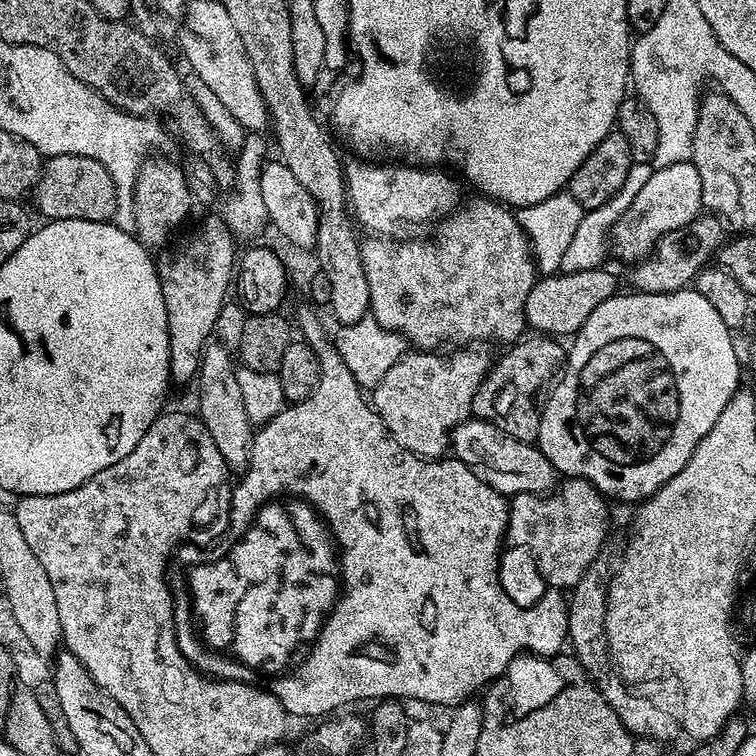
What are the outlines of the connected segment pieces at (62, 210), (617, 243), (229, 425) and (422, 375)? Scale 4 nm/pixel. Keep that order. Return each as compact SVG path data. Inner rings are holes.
M78 154L49 156L43 161L40 177L34 189L36 208L49 220L89 220L105 223L117 215L116 208L121 207L114 178L102 162ZM113 215L113 216L112 216Z
M690 162L656 168L649 181L639 190L626 214L619 219L610 233L612 252L622 260L634 264L647 256L670 230L678 230L701 215L702 178Z
M209 342L205 345L198 369L198 381L200 380L198 415L206 430L210 430L210 438L214 438L214 446L218 446L218 454L222 454L229 469L243 470L247 468L248 456L252 453L254 426L250 418L246 418L246 406L242 403L242 393L236 377L237 367L233 353L224 344Z
M472 346L467 350L460 350L457 356L436 356L440 354L433 354L428 350L408 350L405 351L404 356L398 362L394 362L394 366L390 366L390 370L386 370L386 378L382 378L382 382L378 382L376 388L371 389L370 403L376 409L376 413L382 418L382 422L386 426L389 434L403 446L406 450L410 450L415 456L423 456L425 460L434 460L443 457L449 451L452 442L452 431L461 424L463 420L469 419L472 416L472 403L474 402L474 394L478 394L478 388L485 376L487 376L490 369L490 359L483 352L483 347Z

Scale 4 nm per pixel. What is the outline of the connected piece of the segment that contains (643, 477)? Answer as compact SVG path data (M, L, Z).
M695 287L679 288L677 292L663 292L662 294L650 294L635 290L629 291L629 293L629 296L623 296L623 294L612 296L608 301L602 302L586 318L583 326L575 333L572 341L576 341L573 342L572 348L570 344L567 349L562 375L555 381L540 413L540 438L538 441L540 452L546 454L546 458L553 464L561 477L590 482L612 502L615 500L643 502L649 496L654 495L663 484L670 482L670 478L674 478L674 474L678 474L678 470L682 470L682 466L686 466L686 462L690 462L690 454L694 454L698 442L702 442L702 438L706 438L706 434L710 434L714 422L718 422L718 414L722 414L726 402L730 402L730 398L742 384L742 380L740 380L742 360L741 357L740 360L736 357L736 344L732 341L733 329L728 328L726 322L722 322L718 310L714 310L714 306L710 306L710 302L706 302L706 298L702 298L702 294L696 291Z

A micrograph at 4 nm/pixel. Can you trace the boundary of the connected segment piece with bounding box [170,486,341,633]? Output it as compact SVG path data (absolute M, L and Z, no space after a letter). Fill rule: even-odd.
M292 486L287 490L278 490L275 494L264 496L264 500L260 500L260 504L256 504L256 508L252 508L252 517L248 519L248 524L244 524L244 528L240 528L240 532L236 532L236 516L228 520L226 538L214 548L202 548L198 544L184 544L176 550L170 566L170 587L175 610L176 633L180 630L180 612L192 612L192 608L196 608L196 596L192 596L192 572L200 572L200 568L212 568L212 564L220 564L220 560L228 560L228 556L232 556L232 552L236 552L236 548L240 548L240 544L244 544L244 540L248 540L248 532L252 532L252 528L256 528L256 524L260 524L260 512L264 512L264 508L276 508L276 504L280 504L280 508L288 508L288 504L300 504L301 507L308 508L317 523L320 524L323 536L330 537L328 548L332 548L333 554L339 557L340 532L333 526L329 512L324 512L324 508L320 504L316 504L315 498L308 497L303 487ZM184 552L192 552L192 560L184 560Z

